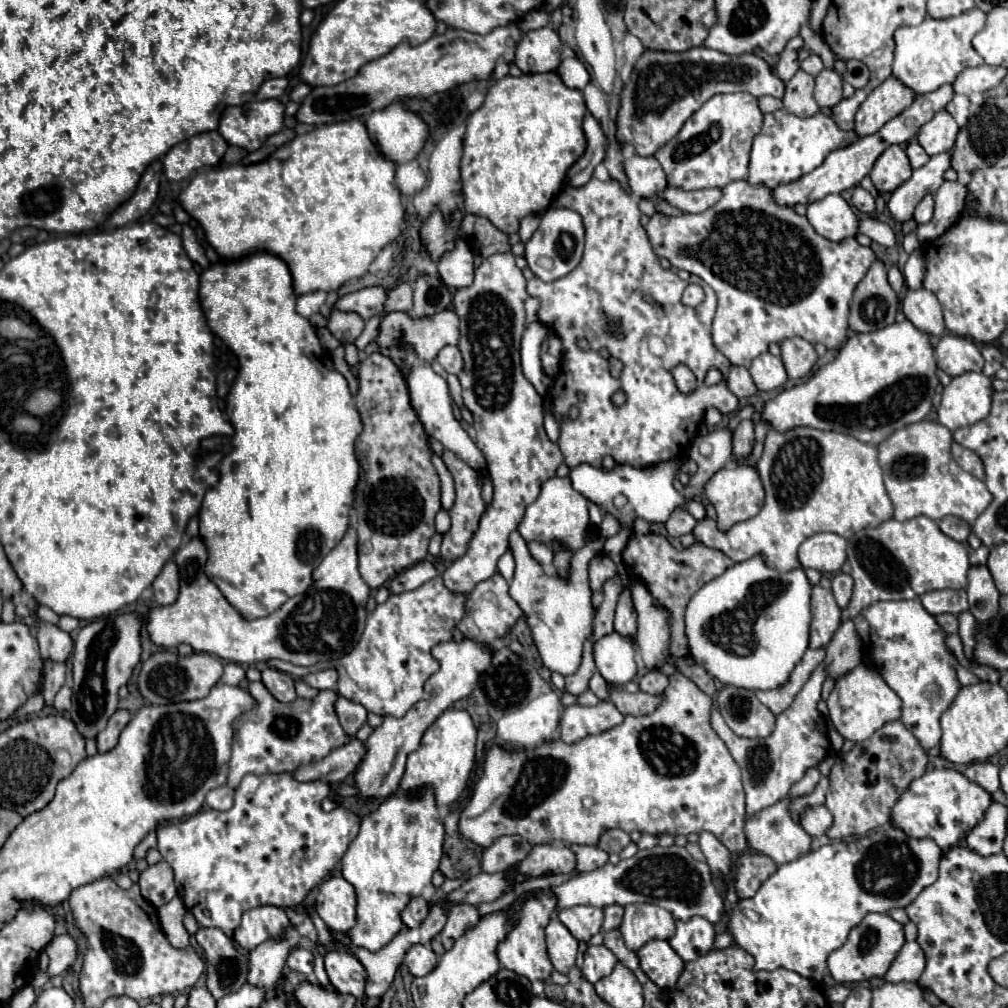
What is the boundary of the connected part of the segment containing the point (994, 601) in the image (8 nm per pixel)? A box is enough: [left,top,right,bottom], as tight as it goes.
[968,565,1000,623]

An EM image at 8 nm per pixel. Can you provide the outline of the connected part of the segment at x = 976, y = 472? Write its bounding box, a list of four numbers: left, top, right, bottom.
[952,443,984,479]

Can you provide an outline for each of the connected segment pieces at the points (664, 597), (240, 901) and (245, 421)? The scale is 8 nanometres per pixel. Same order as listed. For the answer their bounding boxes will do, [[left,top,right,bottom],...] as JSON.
[[622,533,734,695],[156,773,360,937],[200,251,362,619]]

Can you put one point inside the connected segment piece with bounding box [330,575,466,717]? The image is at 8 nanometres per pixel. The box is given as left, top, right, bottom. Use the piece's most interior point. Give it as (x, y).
(385, 673)

